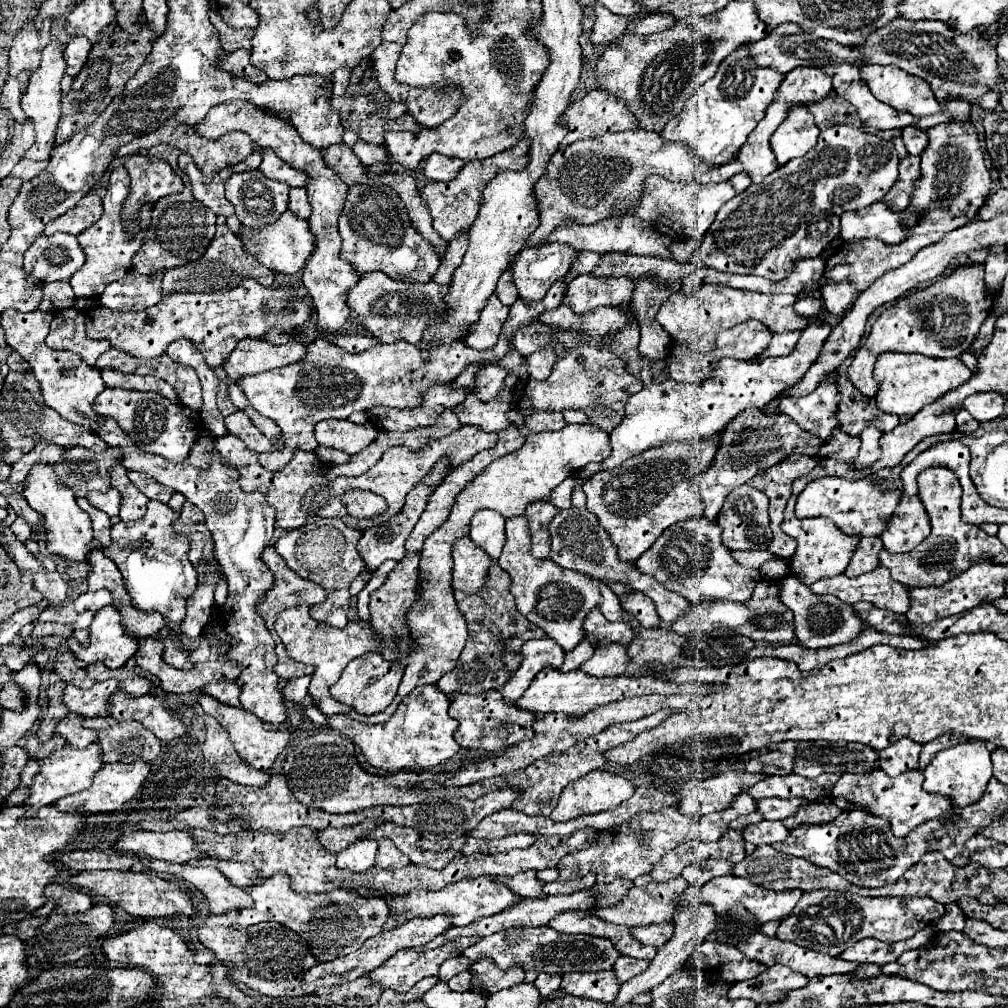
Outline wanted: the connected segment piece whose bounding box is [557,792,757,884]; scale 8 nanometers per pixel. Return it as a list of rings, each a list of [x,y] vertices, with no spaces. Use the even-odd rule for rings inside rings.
[[[743,792],[731,802],[729,808],[721,812],[711,812],[705,816],[683,816],[673,806],[663,808],[659,812],[641,812],[639,816],[633,816],[627,824],[621,824],[619,828],[599,832],[597,840],[591,840],[587,848],[563,856],[557,866],[559,880],[573,880],[593,872],[597,883],[611,883],[619,877],[634,881],[643,874],[649,874],[651,868],[679,844],[691,842],[691,840],[701,840],[701,842],[719,840],[723,832],[727,832],[727,826],[731,820],[751,814],[755,810],[757,810],[757,800],[751,800],[751,796]]]

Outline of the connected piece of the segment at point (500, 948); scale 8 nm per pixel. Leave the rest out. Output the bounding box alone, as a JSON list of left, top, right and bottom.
[463,926,559,968]

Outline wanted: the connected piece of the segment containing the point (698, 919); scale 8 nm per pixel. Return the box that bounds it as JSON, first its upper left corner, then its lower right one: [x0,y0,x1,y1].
[613,904,715,1006]

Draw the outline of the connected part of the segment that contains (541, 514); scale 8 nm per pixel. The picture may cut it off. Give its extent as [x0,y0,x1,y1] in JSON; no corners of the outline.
[525,502,559,558]

